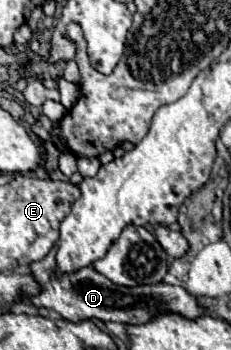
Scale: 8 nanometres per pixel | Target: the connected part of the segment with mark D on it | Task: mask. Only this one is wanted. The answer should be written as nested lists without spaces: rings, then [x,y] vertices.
[[[56,247],[42,261],[36,261],[30,265],[32,275],[40,283],[42,291],[36,297],[22,299],[22,301],[32,303],[36,307],[52,309],[72,323],[86,321],[86,319],[100,319],[104,323],[106,321],[122,321],[128,325],[142,325],[162,313],[178,313],[186,319],[198,319],[206,313],[206,309],[198,303],[198,299],[194,295],[190,295],[180,285],[156,283],[156,285],[120,287],[120,285],[114,285],[104,275],[100,275],[98,271],[94,271],[94,267],[82,267],[76,273],[56,277],[54,275],[54,255],[56,255]]]

